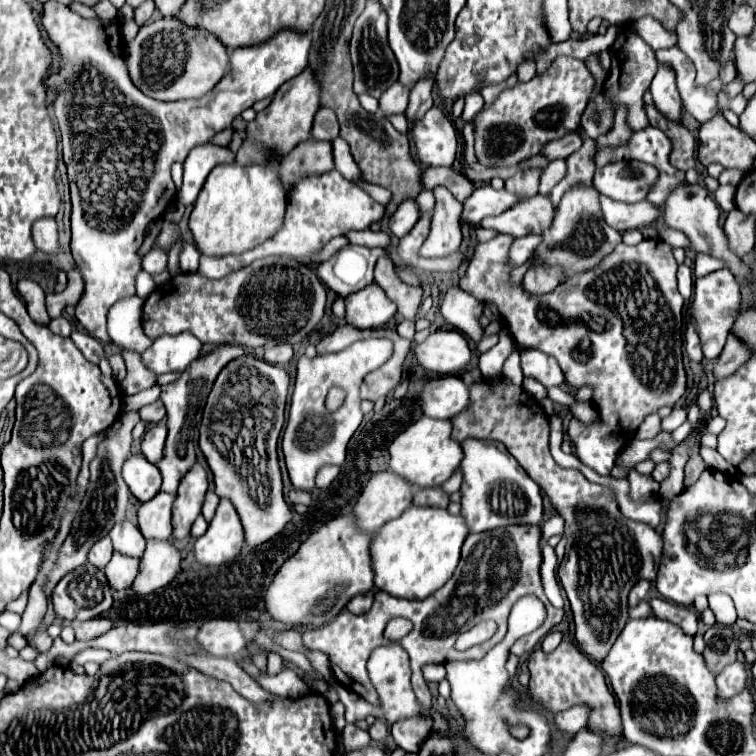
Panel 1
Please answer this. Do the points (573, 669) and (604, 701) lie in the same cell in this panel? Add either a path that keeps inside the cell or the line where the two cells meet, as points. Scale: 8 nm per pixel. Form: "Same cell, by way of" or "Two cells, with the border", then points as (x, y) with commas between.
Same cell, by way of (589, 680)

